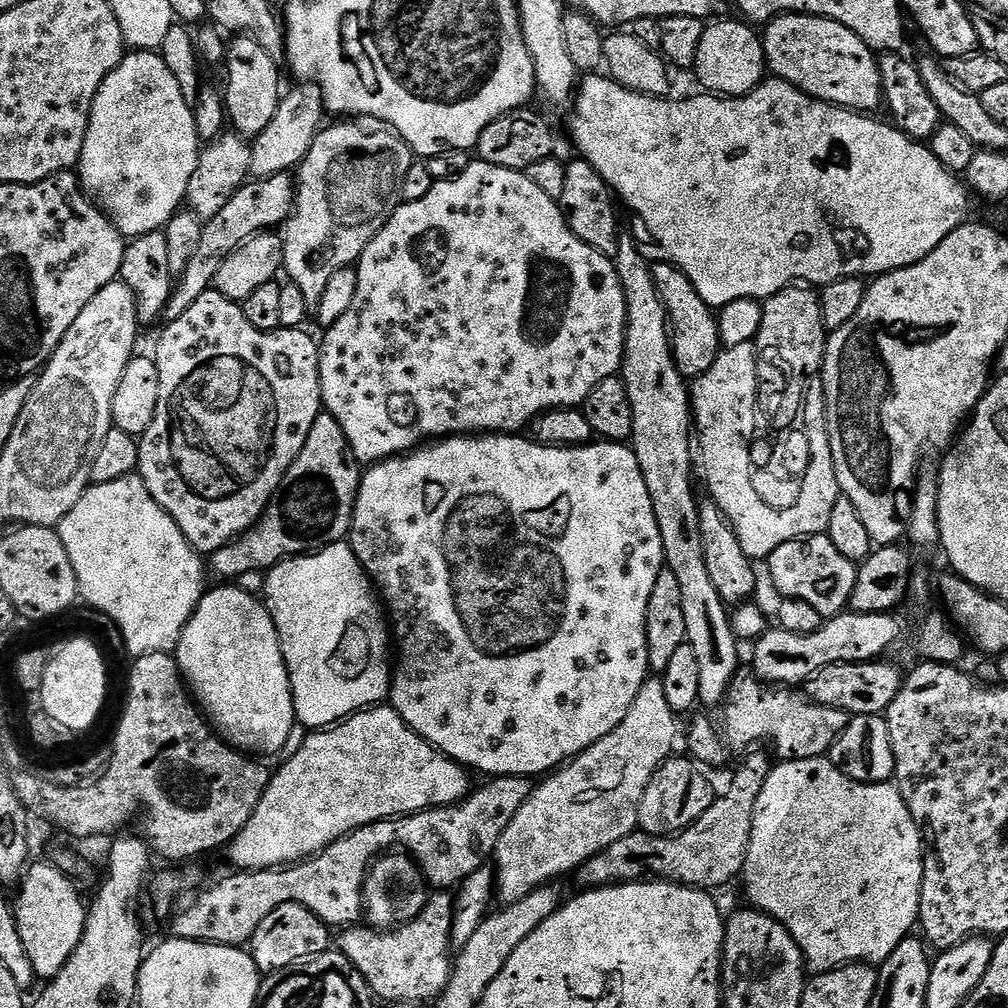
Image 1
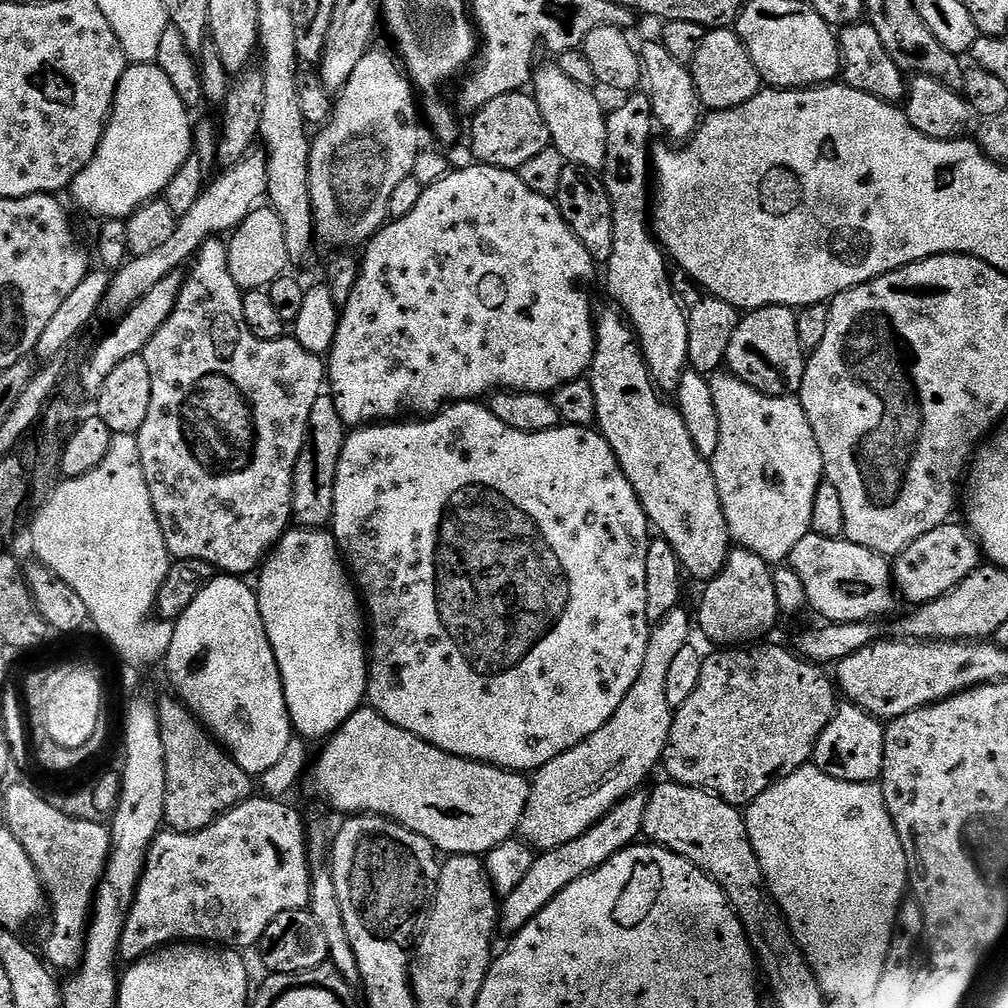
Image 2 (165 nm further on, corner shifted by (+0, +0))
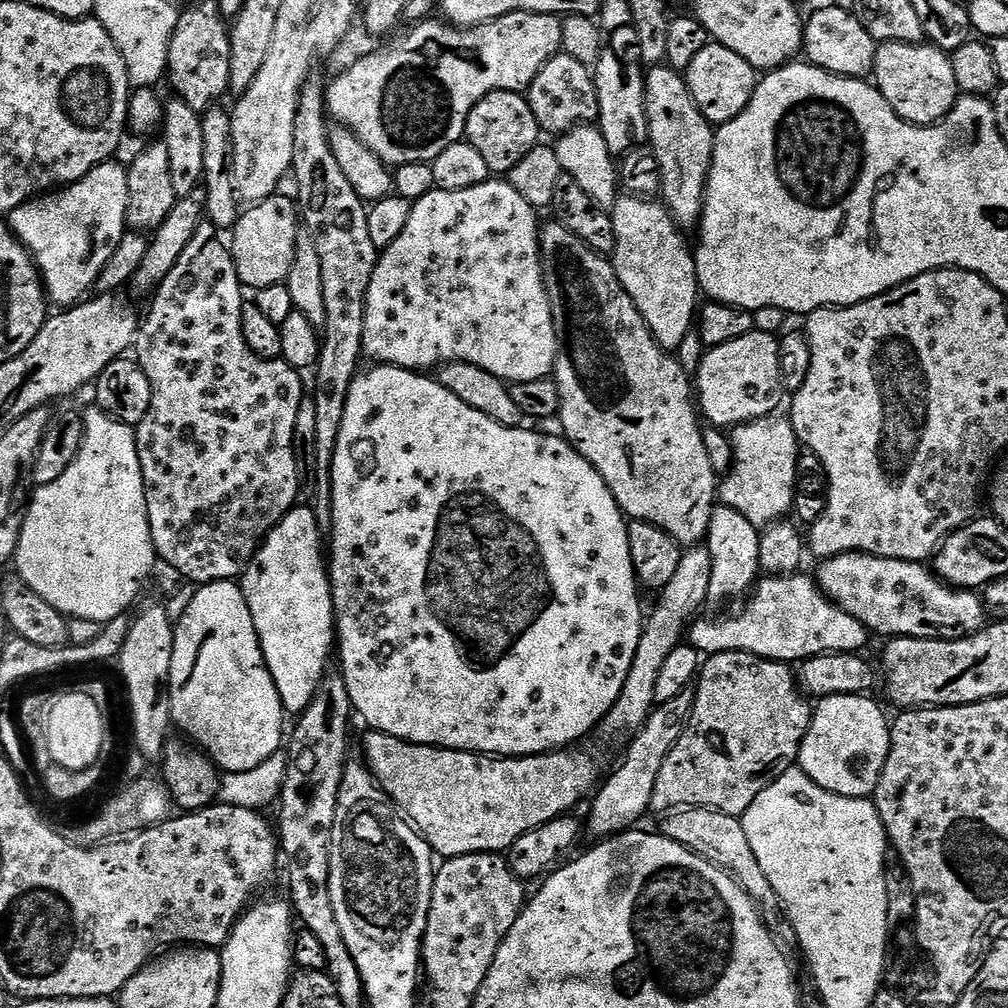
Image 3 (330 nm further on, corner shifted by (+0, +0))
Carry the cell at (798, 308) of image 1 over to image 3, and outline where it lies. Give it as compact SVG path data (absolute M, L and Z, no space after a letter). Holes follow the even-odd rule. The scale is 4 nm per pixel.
M753 330L750 334L742 334L742 338L734 338L734 342L722 342L722 346L707 349L701 355L700 365L694 373L694 396L698 401L699 415L713 428L731 430L740 424L748 424L751 420L771 416L779 409L776 407L779 406L780 399L785 399L786 393L778 362L779 339L768 332L760 331Z

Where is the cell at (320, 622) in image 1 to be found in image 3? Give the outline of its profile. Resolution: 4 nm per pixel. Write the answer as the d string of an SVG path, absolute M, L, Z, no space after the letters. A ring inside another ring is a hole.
M311 506L291 508L272 527L272 532L264 539L264 543L248 564L247 570L239 577L238 583L244 591L246 606L250 606L250 618L254 618L254 630L260 639L260 649L274 678L274 686L278 686L278 694L282 698L285 713L304 712L329 671L328 659L331 656L333 659L334 649L338 644L332 581L328 579L326 563L326 540Z

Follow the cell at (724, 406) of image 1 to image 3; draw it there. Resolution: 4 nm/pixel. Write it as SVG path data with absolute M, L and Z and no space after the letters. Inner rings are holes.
M780 414L763 416L761 420L751 420L748 424L740 424L737 428L731 429L730 439L732 441L732 468L723 473L719 481L719 503L745 515L759 530L783 521L787 517L784 515L792 512L792 499L798 479L798 458L802 451L802 445L796 439L796 432L792 429L791 419L784 417L783 420Z

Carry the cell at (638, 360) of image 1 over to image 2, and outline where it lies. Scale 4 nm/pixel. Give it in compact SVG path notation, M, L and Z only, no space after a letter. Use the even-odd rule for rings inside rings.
M632 94L621 100L624 101L613 112L611 109L606 116L606 162L602 169L602 179L610 194L610 206L614 210L614 250L606 265L608 292L616 299L615 307L631 324L632 331L636 334L640 353L644 356L648 372L652 376L652 383L661 393L672 394L688 368L688 317L676 291L672 289L669 257L656 239L653 225L650 223L650 181L654 176L650 167L650 149L654 144L652 107L644 94Z

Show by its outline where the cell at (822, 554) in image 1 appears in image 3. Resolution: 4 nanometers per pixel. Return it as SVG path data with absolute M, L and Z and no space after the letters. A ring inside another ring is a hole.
M847 552L831 556L829 560L819 565L821 568L814 572L814 579L820 586L821 592L833 600L838 607L846 610L862 626L866 626L869 633L876 632L883 638L909 636L923 640L961 640L973 636L986 626L984 601L975 591L967 588L953 588L945 584L935 571L928 572L923 563L915 560L891 560L881 556L872 556L868 552Z

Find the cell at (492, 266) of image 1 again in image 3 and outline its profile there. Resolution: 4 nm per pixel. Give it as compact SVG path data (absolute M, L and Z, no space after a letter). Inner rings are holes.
M489 178L480 185L464 190L435 187L430 194L415 201L410 222L406 222L406 230L402 230L402 234L394 238L389 248L379 253L374 278L370 278L370 290L366 290L366 330L362 338L364 356L372 359L371 363L376 366L391 364L393 368L413 370L432 370L428 368L435 369L441 362L470 362L474 366L482 366L482 370L490 370L490 374L509 385L549 379L556 366L556 355L560 353L560 343L554 330L554 314L550 310L550 298L544 285L544 267L540 262L542 220L536 216L539 216L538 210L530 206L530 202L526 202L526 198L522 198L522 194L518 194L518 190L514 190L514 186L510 186L504 178Z

